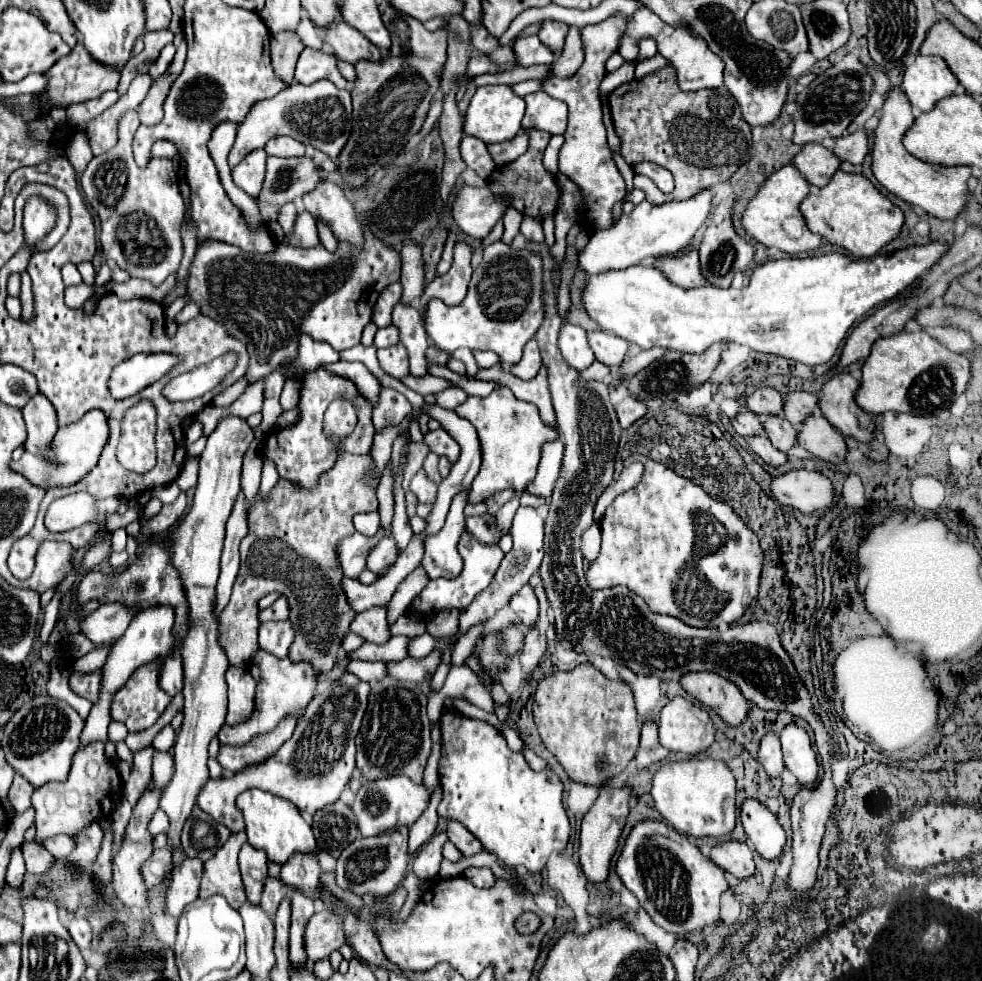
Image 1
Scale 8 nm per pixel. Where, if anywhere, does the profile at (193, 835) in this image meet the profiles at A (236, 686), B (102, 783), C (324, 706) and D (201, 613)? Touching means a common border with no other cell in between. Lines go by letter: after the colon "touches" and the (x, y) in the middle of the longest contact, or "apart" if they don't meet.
A: apart
B: apart
C: touches (213, 817)
D: touches (185, 823)

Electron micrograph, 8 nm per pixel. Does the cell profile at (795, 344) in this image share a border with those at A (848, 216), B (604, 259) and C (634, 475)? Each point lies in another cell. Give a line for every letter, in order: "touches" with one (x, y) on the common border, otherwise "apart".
A: touches (859, 257)
B: touches (617, 269)
C: apart

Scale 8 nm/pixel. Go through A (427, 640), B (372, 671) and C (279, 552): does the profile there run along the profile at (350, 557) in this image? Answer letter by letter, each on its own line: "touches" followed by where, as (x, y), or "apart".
A: apart
B: apart
C: touches (337, 553)

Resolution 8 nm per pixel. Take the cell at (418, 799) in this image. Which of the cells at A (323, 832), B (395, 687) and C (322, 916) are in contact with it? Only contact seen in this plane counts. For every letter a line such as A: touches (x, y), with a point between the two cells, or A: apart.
A: touches (355, 821)
B: touches (394, 775)
C: apart

